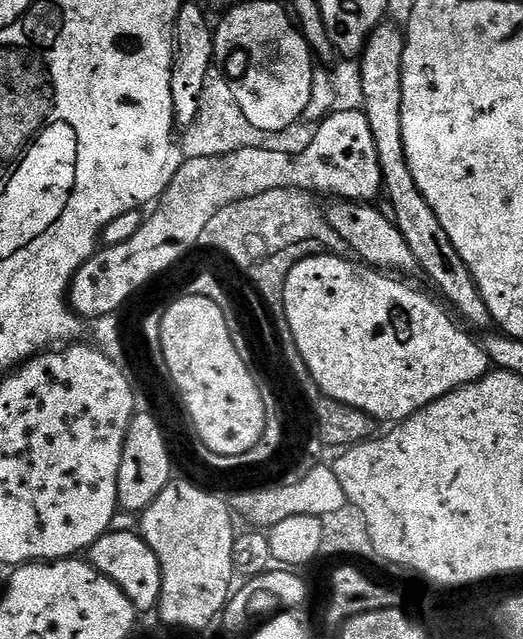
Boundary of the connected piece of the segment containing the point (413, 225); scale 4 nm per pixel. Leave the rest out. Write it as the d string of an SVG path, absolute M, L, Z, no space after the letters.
M381 23L368 36L366 47L358 58L360 93L364 96L362 112L366 119L370 119L374 147L378 147L378 163L382 167L384 180L382 193L385 198L388 196L392 204L390 213L398 231L402 231L402 239L406 239L414 259L418 259L419 272L425 273L436 284L435 292L451 306L461 322L467 323L473 330L488 331L494 325L490 307L486 307L482 291L478 291L478 283L474 283L470 267L462 263L462 255L458 255L454 243L450 243L450 235L446 235L442 223L438 223L438 215L434 215L430 203L426 203L426 195L418 191L418 183L414 183L414 175L410 175L410 163L406 163L406 147L402 143L402 59L405 34L388 24Z

